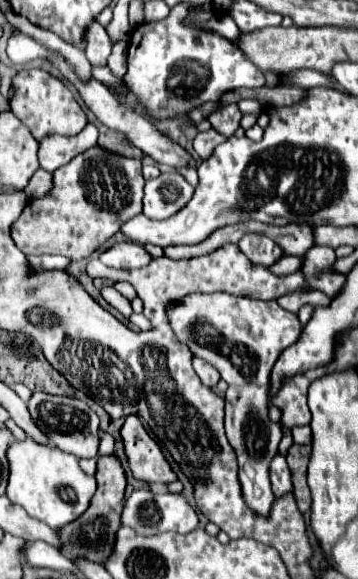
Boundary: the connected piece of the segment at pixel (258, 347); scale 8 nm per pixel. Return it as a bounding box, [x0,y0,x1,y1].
[167,292,301,516]

